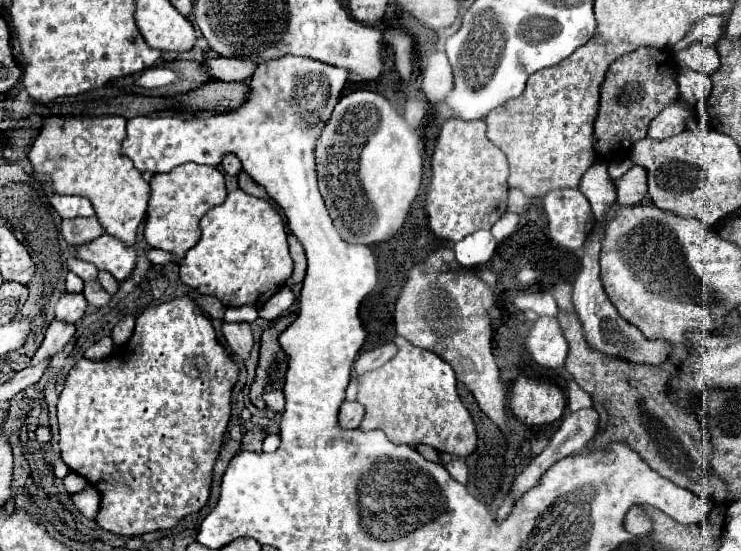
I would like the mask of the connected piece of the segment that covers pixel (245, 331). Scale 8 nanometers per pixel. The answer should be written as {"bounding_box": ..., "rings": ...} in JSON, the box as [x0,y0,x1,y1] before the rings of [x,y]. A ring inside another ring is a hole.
{"bounding_box":[222,323,254,361],"rings":[[[224,323],[222,333],[226,337],[226,343],[234,351],[234,355],[238,355],[244,361],[250,355],[252,343],[254,343],[250,325],[244,325],[244,323]]]}

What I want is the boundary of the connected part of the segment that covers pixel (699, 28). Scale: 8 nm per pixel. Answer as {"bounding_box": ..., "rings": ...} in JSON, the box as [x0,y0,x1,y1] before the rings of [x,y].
{"bounding_box":[674,15,722,49],"rings":[[[718,15],[704,17],[690,29],[690,33],[680,43],[676,43],[674,49],[682,49],[684,45],[688,45],[688,41],[702,41],[706,45],[714,45],[720,39],[720,35],[722,35],[722,17]]]}

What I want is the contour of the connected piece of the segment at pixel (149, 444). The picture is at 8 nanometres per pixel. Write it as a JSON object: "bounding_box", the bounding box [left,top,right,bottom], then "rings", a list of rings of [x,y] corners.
{"bounding_box":[58,297,238,535],"rings":[[[190,297],[148,307],[136,319],[130,341],[116,353],[102,361],[80,359],[72,367],[58,397],[58,443],[62,461],[100,491],[102,505],[96,523],[102,529],[116,535],[172,529],[180,519],[206,505],[212,467],[230,421],[230,391],[236,377],[238,365],[218,345],[210,319]]]}

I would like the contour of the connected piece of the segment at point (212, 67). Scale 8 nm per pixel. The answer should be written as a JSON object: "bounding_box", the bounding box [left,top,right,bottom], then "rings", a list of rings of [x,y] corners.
{"bounding_box":[204,57,258,81],"rings":[[[216,57],[216,59],[206,59],[204,67],[216,81],[248,81],[248,77],[254,75],[258,63],[250,59]]]}

